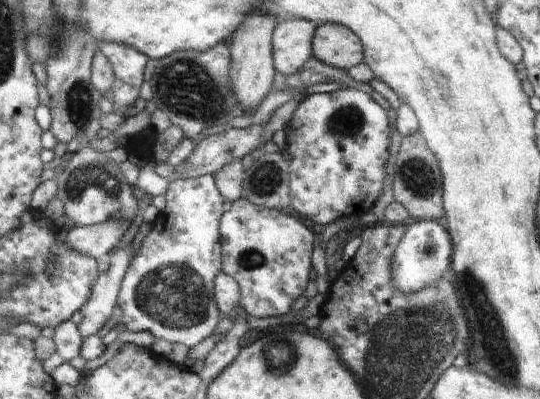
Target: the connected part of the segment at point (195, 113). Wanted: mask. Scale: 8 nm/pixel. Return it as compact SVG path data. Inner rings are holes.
M220 42L203 52L177 51L156 59L154 74L150 81L152 100L172 124L180 126L186 139L196 141L204 130L217 126L225 127L228 121L243 114L232 94L228 78L230 62L228 42Z

